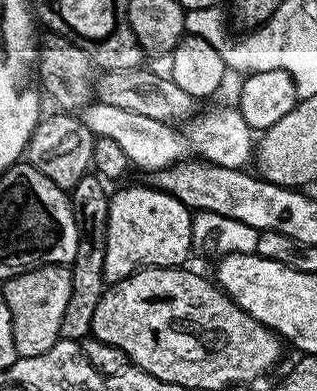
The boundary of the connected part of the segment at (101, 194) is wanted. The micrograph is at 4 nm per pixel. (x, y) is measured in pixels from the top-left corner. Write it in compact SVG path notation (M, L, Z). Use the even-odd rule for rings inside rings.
M87 174L76 182L74 188L69 189L70 205L74 208L74 217L78 223L78 241L76 242L76 258L70 268L72 274L72 295L68 297L68 306L64 310L64 319L60 322L60 337L63 340L83 341L90 336L92 318L96 315L96 306L100 306L100 298L107 290L104 278L104 250L106 249L106 235L108 234L108 210L110 209L111 193L106 192L107 185L97 175Z

